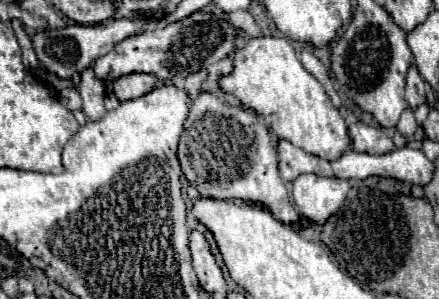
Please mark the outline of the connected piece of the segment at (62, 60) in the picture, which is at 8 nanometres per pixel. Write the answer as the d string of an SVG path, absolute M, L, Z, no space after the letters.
M120 18L120 20L106 20L102 24L94 24L94 26L68 26L68 28L50 28L50 30L40 30L34 38L34 50L36 56L40 60L40 64L56 74L58 78L70 78L74 72L82 72L84 68L92 66L92 62L104 54L108 54L116 44L120 44L124 38L130 38L132 34L140 34L142 28L148 24L148 18L136 18L136 20L128 20L128 18Z

